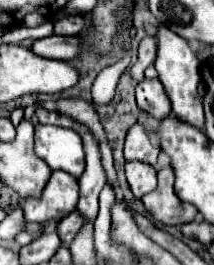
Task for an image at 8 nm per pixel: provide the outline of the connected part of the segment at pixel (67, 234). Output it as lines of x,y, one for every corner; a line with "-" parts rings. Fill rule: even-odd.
75,210
75,212
69,214
69,216
65,216
65,218
59,222
59,228
57,228
57,234
59,234
61,242
63,242
65,246
69,246
69,244
73,242
73,238
79,234
79,230
81,230
83,224
85,224
85,218
83,218
83,214
79,214
79,210

